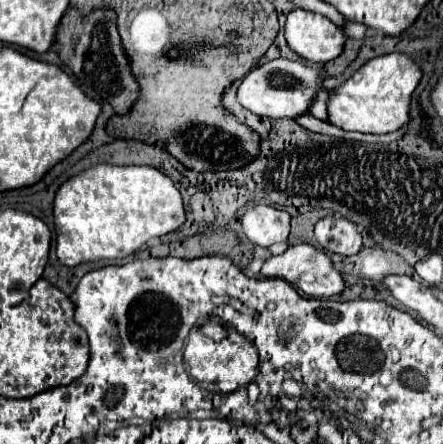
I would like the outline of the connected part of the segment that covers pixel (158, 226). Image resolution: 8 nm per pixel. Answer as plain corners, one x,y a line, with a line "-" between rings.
98,163
62,183
54,195
56,255
62,265
122,259
150,237
176,231
186,219
180,191
172,179
154,167

